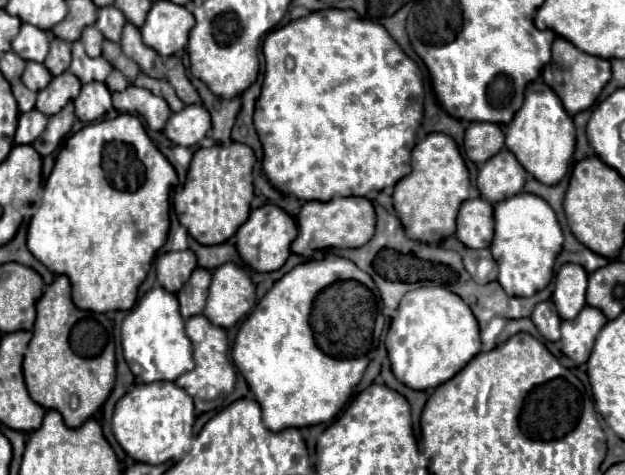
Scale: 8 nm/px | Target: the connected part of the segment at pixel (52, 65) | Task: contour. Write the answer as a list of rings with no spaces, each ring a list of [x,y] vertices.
[[[53,37],[49,55],[43,65],[51,71],[51,75],[61,75],[63,71],[67,71],[71,65],[71,45]]]

